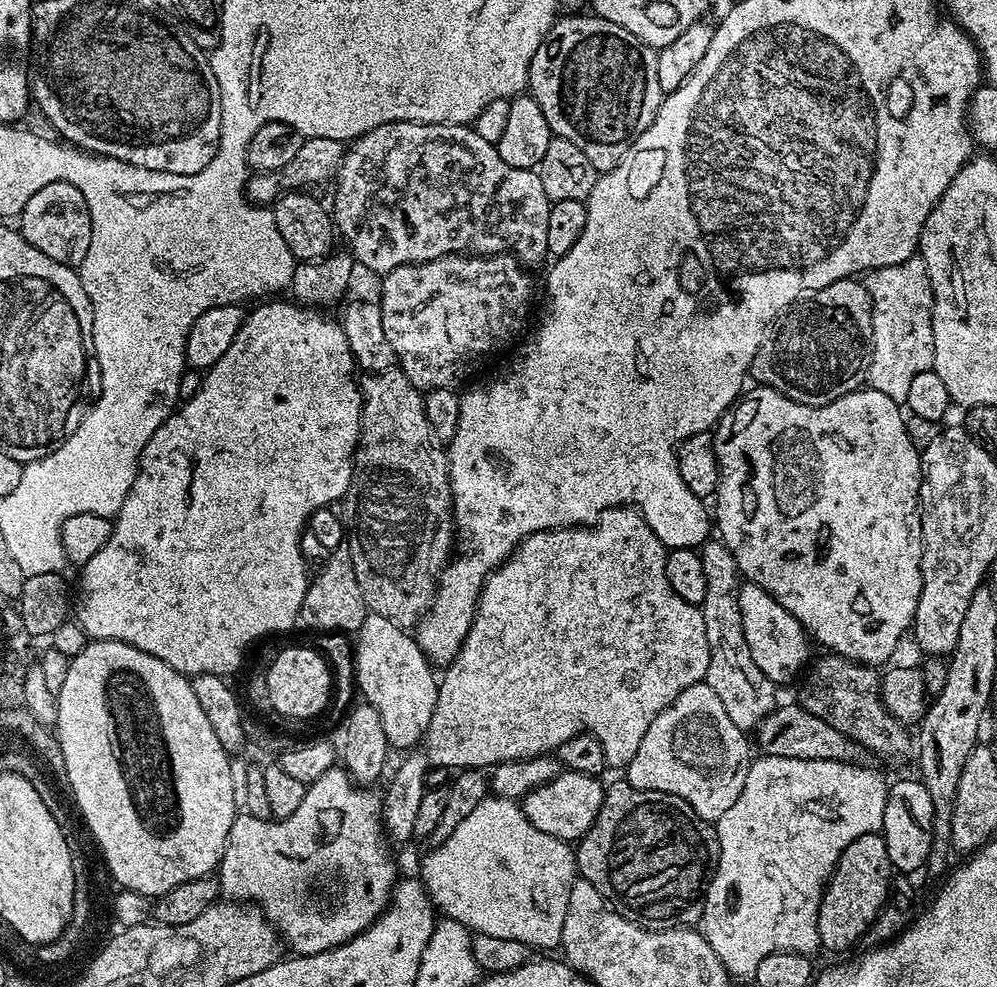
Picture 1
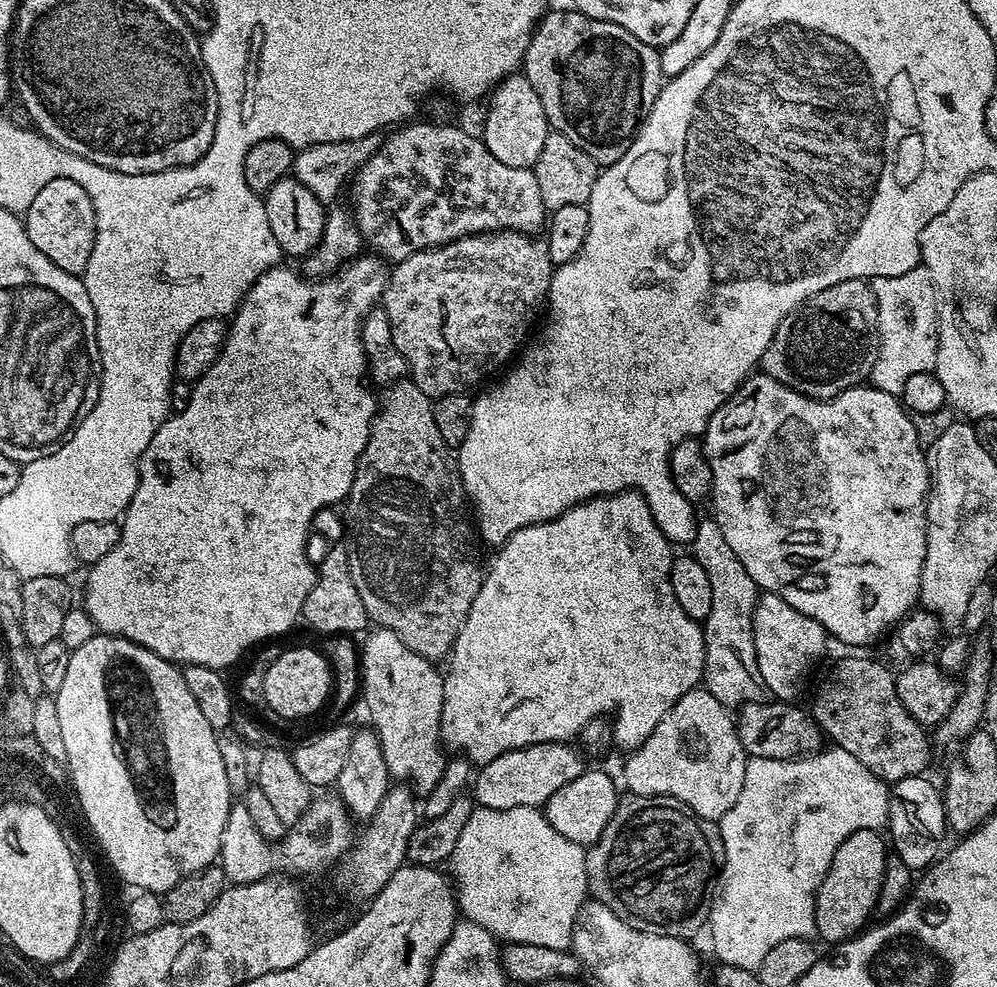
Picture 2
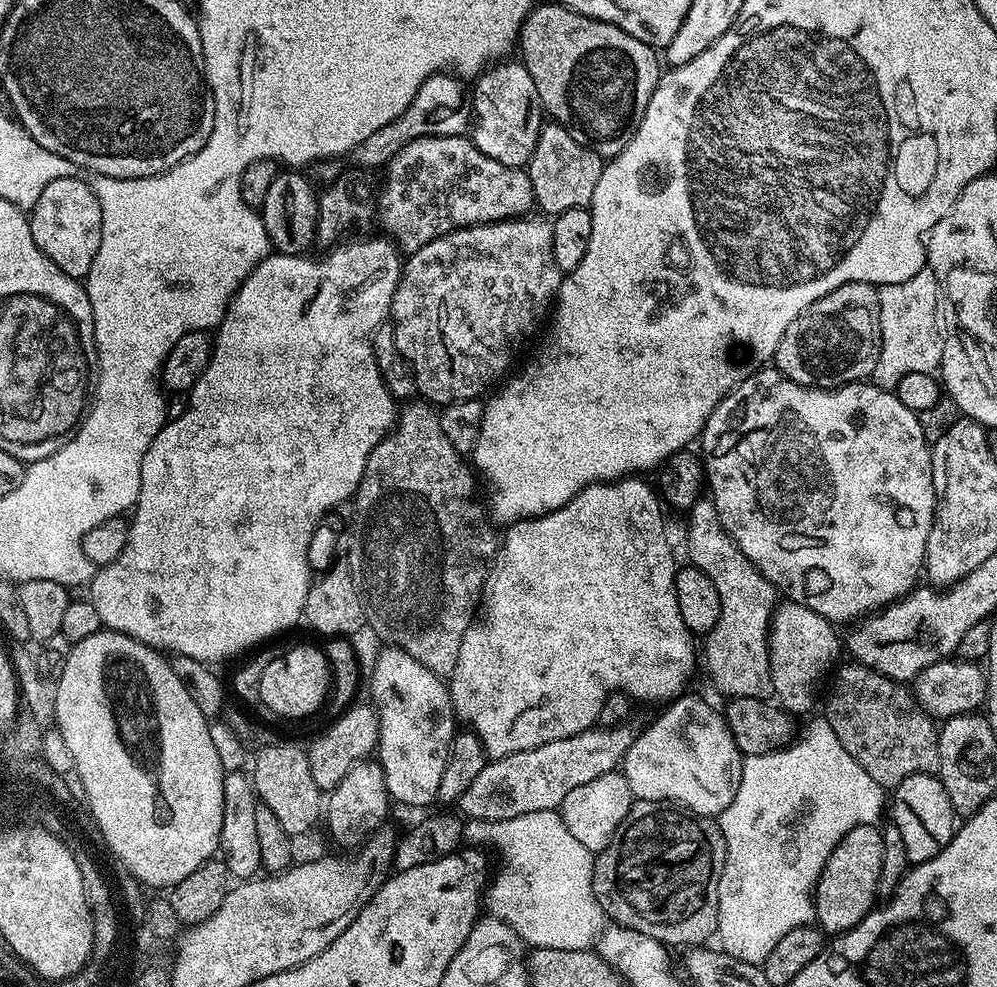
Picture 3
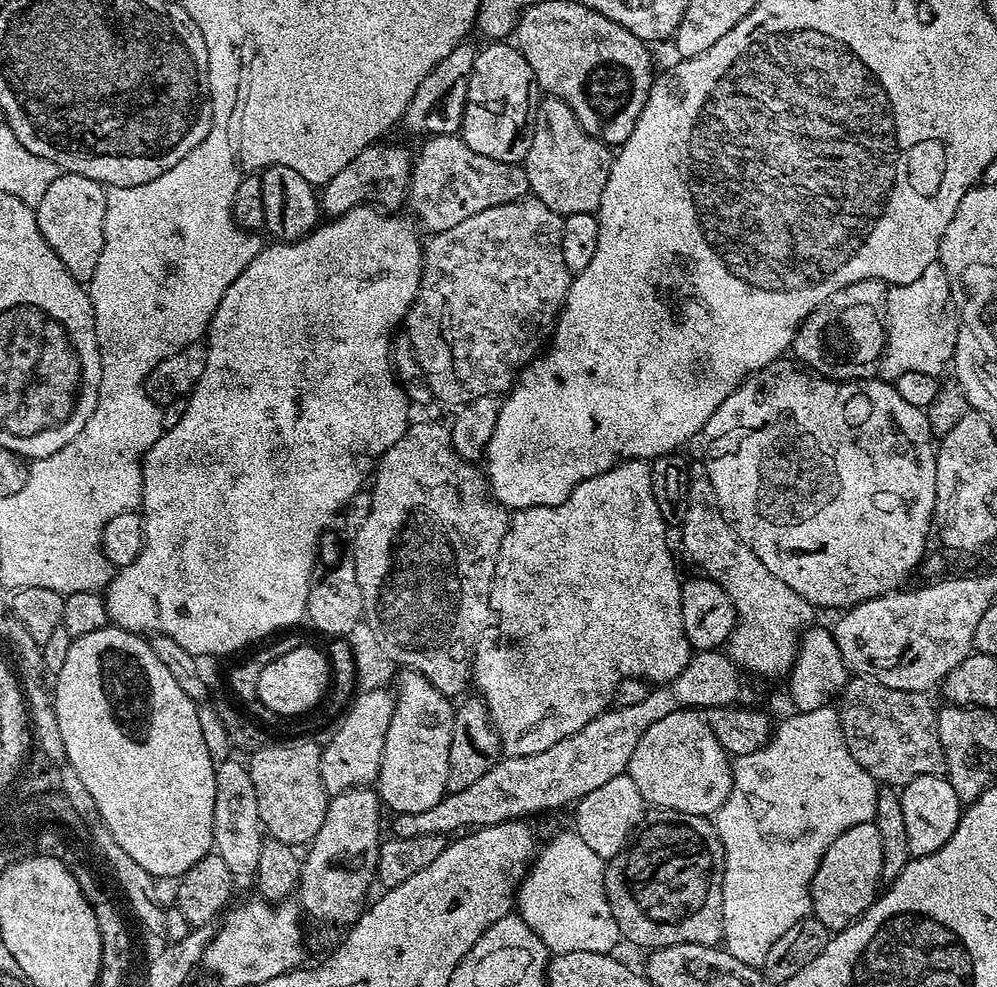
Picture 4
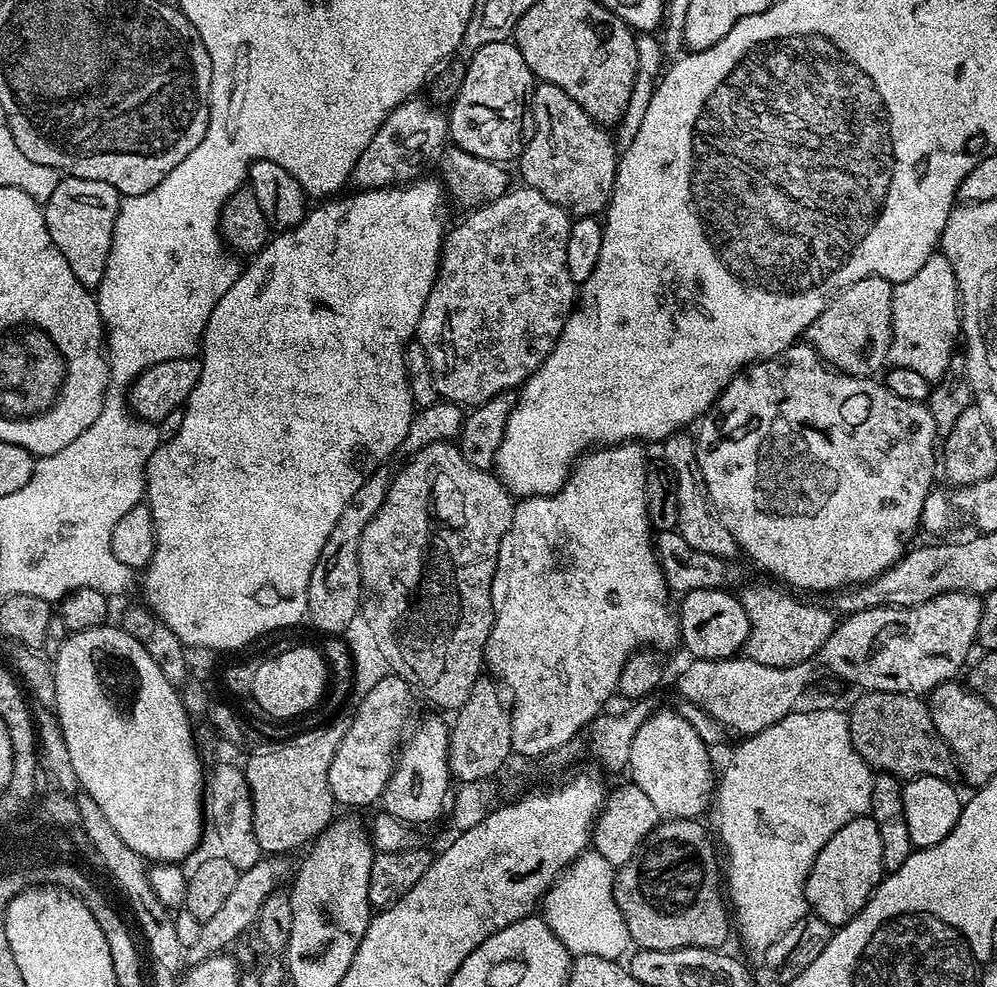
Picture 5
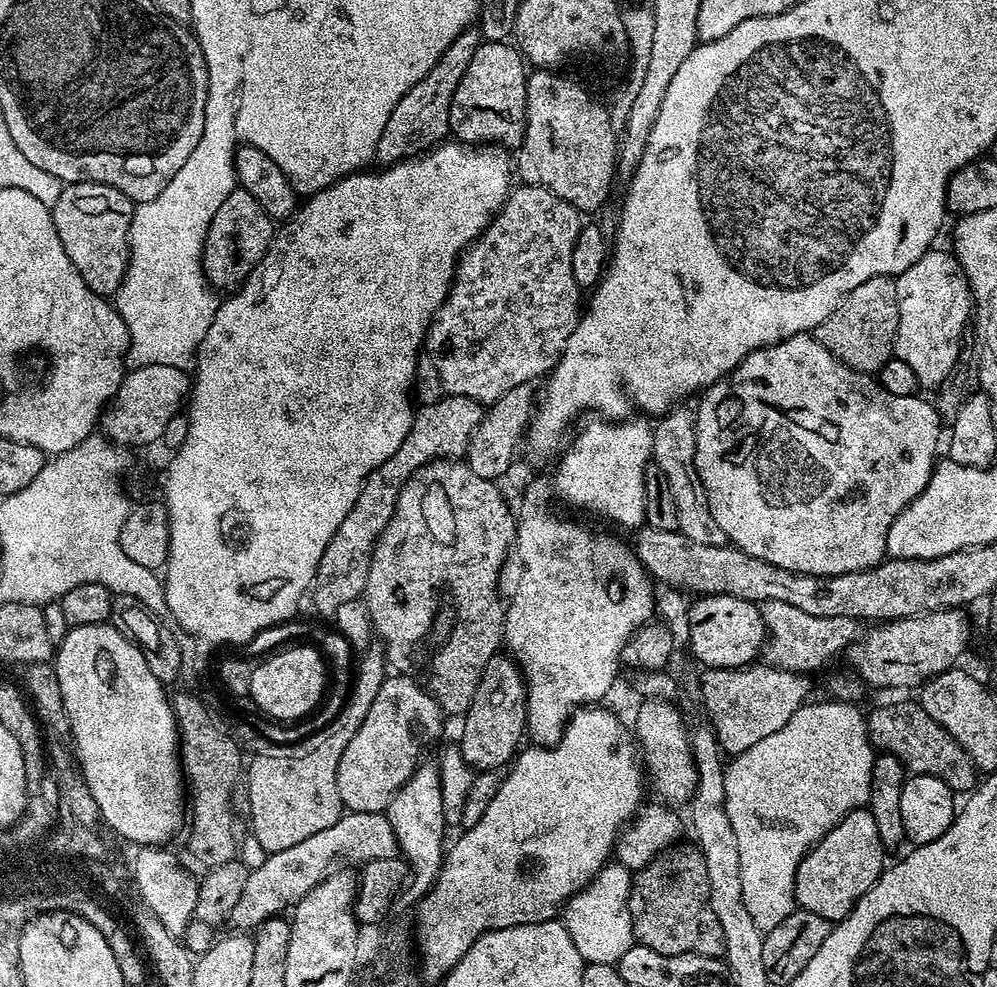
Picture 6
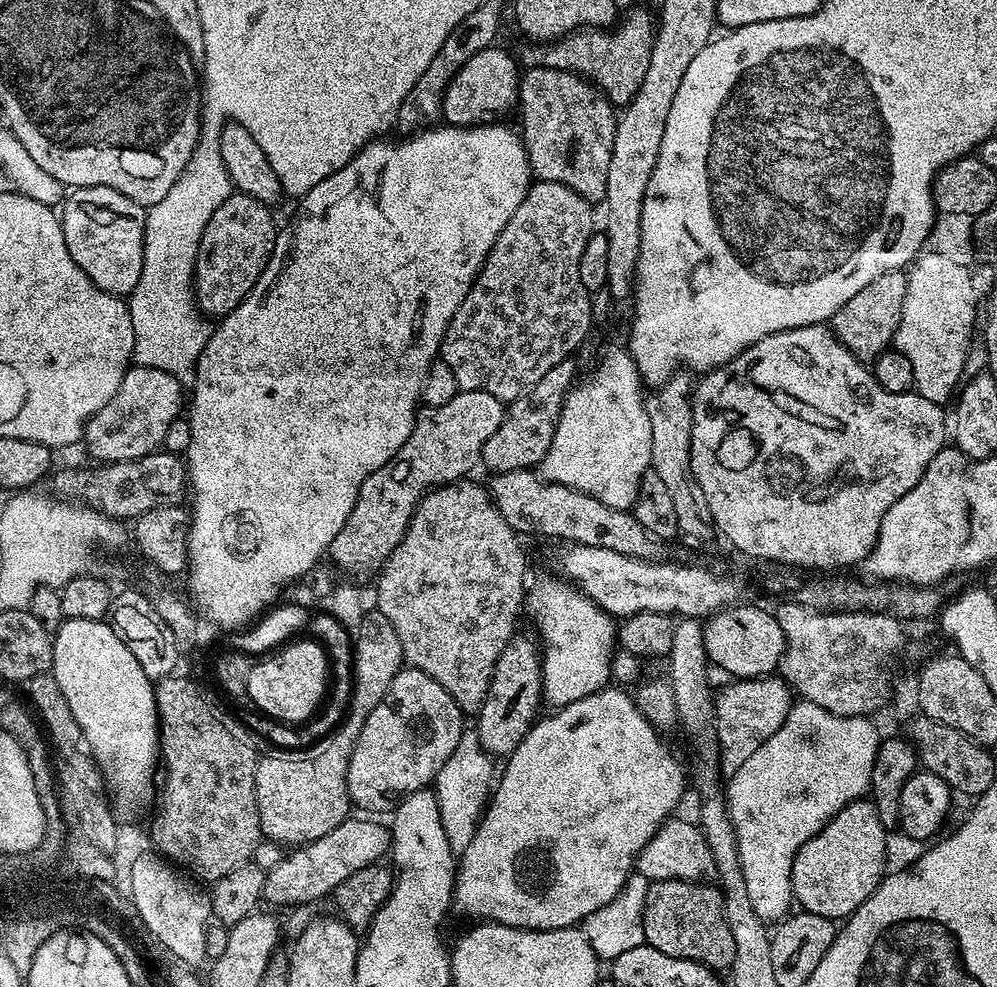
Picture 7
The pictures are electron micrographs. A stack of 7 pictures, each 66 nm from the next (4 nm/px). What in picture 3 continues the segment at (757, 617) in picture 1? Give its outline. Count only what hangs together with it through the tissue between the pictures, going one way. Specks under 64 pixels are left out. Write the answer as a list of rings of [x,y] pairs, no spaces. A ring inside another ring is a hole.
[[[777,603],[768,630],[768,676],[772,680],[771,695],[777,696],[775,699],[785,712],[812,712],[811,703],[816,699],[812,684],[819,686],[820,672],[828,668],[832,652],[842,645],[832,628],[835,628],[833,621],[822,618],[822,614],[814,614],[814,610],[806,606]]]

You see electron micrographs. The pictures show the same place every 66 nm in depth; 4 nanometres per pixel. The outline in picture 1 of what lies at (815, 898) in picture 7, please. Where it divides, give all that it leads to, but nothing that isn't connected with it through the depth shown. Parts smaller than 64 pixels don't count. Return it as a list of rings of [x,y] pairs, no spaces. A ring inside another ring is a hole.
[[[880,832],[862,834],[862,838],[854,838],[846,850],[842,850],[842,858],[838,858],[836,869],[828,879],[828,887],[818,910],[818,934],[821,949],[829,948],[832,952],[840,952],[848,948],[859,936],[863,937],[874,922],[874,918],[882,910],[882,906],[890,899],[890,889],[894,884],[894,869],[890,862],[890,854],[886,854],[886,842]]]

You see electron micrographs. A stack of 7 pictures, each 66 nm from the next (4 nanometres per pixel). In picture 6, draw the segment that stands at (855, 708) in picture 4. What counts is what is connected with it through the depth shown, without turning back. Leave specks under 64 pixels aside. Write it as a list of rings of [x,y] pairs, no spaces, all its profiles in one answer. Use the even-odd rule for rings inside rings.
[[[895,702],[889,709],[876,713],[872,718],[872,735],[875,736],[876,743],[885,747],[887,755],[903,762],[909,773],[942,778],[942,782],[946,782],[946,786],[950,786],[956,794],[961,794],[960,792],[968,794],[977,787],[978,769],[970,754],[966,754],[966,750],[962,750],[962,746],[958,746],[958,742],[951,734],[942,726],[938,726],[938,722],[934,722],[934,718],[930,718],[930,714],[926,714],[926,710],[918,702],[912,704]]]

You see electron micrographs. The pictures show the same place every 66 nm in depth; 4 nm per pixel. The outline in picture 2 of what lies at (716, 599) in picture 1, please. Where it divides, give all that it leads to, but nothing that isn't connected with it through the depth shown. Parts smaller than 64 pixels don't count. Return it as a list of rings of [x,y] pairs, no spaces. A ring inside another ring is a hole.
[[[701,519],[696,525],[696,537],[690,545],[690,554],[706,569],[710,577],[710,591],[714,598],[710,614],[702,622],[704,630],[704,679],[703,687],[708,689],[718,702],[729,709],[739,709],[741,704],[754,704],[763,701],[766,689],[762,674],[758,670],[758,658],[754,650],[754,630],[752,611],[756,609],[758,589],[754,578],[746,574],[746,566],[738,562],[734,550],[722,538],[715,519]]]

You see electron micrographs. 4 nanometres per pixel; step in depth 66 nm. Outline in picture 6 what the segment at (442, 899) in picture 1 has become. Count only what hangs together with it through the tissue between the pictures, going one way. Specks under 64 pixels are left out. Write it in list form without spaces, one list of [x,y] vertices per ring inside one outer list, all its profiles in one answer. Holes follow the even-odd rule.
[[[609,862],[585,888],[580,892],[573,892],[564,905],[562,923],[588,964],[619,965],[622,954],[632,948],[632,915],[628,905],[632,893],[632,878],[633,873],[626,865]]]

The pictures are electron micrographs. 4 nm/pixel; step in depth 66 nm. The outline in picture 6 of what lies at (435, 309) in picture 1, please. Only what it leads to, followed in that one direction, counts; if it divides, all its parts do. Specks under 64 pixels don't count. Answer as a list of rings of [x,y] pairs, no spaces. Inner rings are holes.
[[[525,183],[511,189],[507,202],[492,217],[488,228],[464,249],[456,266],[456,275],[452,277],[452,289],[448,292],[443,306],[432,317],[432,325],[428,327],[426,354],[434,358],[434,366],[438,366],[440,384],[447,395],[465,396],[471,400],[477,400],[481,406],[487,406],[493,404],[498,398],[502,398],[506,390],[514,390],[514,386],[536,382],[539,376],[540,379],[547,377],[548,373],[555,368],[566,350],[566,342],[570,342],[570,334],[574,334],[582,315],[582,289],[578,286],[578,282],[574,282],[574,270],[570,270],[570,258],[574,255],[574,242],[578,242],[581,227],[582,213],[574,206],[570,206],[570,202],[562,202],[558,194],[550,194],[550,190],[542,186]]]

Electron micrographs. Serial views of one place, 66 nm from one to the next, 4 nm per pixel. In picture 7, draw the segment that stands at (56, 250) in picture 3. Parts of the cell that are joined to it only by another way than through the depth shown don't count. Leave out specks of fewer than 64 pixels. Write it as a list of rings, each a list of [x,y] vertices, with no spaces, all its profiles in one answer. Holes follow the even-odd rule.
[[[101,184],[74,188],[67,194],[64,209],[59,209],[58,215],[70,258],[74,258],[94,286],[106,290],[111,296],[131,296],[142,276],[145,209],[126,198],[126,194]]]

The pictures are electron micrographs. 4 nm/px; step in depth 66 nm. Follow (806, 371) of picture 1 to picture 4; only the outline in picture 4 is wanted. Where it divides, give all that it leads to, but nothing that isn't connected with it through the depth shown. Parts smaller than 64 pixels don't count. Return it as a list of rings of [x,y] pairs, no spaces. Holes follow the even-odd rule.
[[[859,280],[830,294],[830,298],[819,304],[800,324],[792,339],[791,355],[807,371],[823,376],[825,380],[875,377],[884,352],[885,295],[886,285],[882,280]]]

